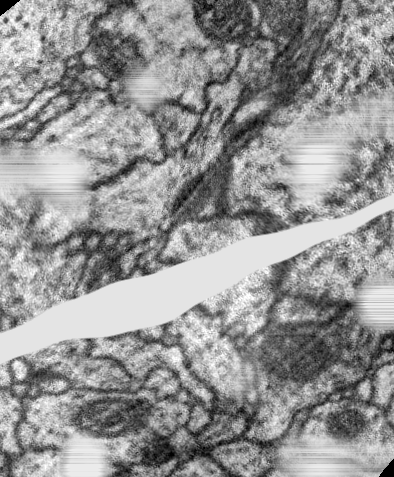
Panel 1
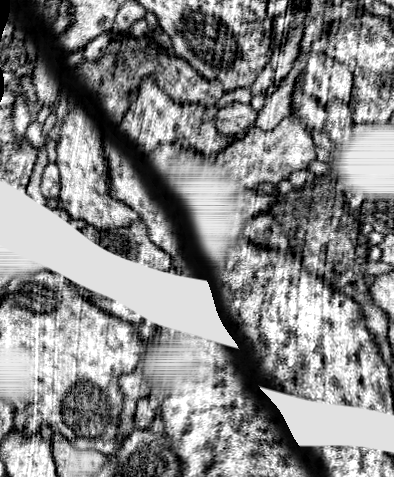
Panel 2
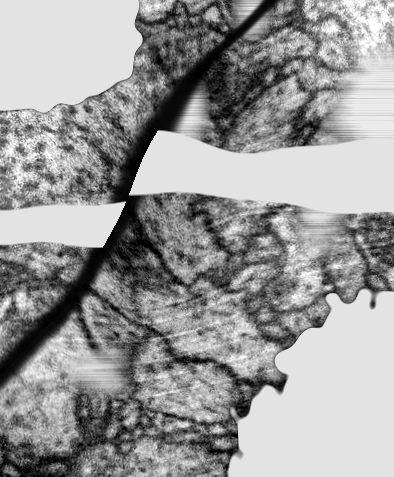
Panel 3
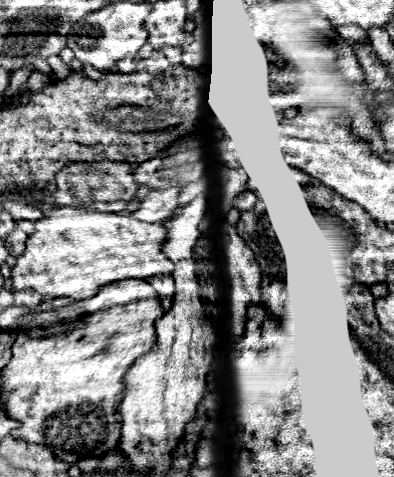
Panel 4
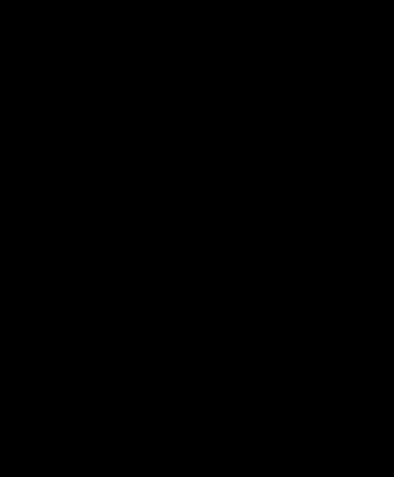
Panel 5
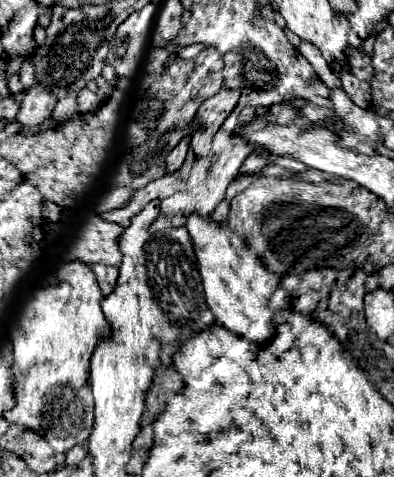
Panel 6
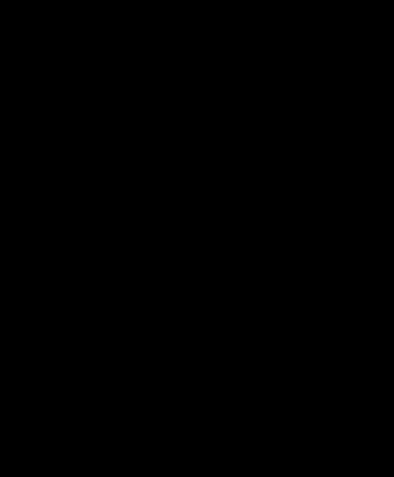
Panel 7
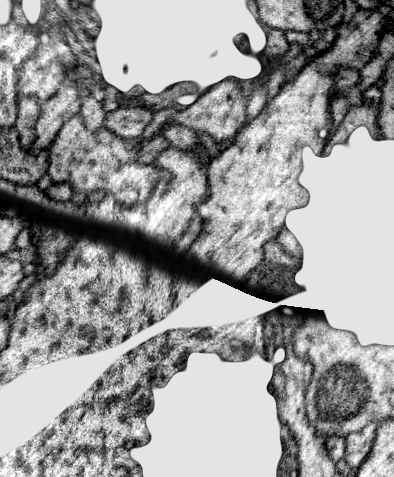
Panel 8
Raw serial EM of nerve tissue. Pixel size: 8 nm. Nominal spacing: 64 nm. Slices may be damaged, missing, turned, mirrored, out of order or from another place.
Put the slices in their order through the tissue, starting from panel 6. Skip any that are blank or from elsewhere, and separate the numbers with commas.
6, 4, 1, 3, 2, 8

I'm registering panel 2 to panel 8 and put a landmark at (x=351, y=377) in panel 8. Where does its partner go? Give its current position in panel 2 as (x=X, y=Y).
(x=72, y=390)

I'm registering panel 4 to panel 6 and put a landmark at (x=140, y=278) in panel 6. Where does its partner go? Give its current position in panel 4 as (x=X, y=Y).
(x=193, y=292)

